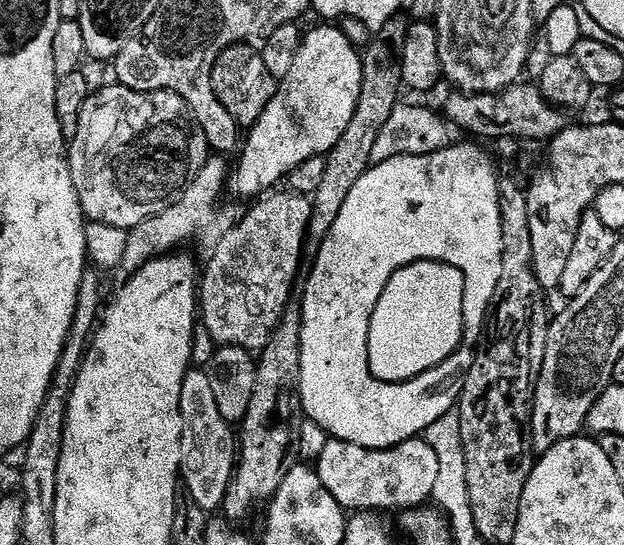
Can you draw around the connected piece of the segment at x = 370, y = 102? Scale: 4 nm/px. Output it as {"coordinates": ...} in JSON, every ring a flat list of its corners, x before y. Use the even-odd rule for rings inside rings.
{"coordinates":[[403,18,390,20,380,32,374,33,371,45,361,52,361,92,357,98,357,106,353,110,353,118,345,134,326,155,325,175,321,178,321,186,317,186,311,200,311,221,307,227,307,239,310,247,317,250,323,245,323,239,333,230,333,222,337,222,337,214,341,214,341,206,345,206,345,198,353,191,353,186,361,182,361,178,371,167,373,146,377,143,377,134,381,134,381,126,389,122,389,114,400,103,399,92,403,88,401,66,399,65,399,48,407,37,408,21]]}

